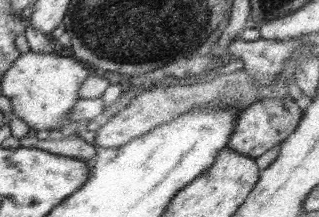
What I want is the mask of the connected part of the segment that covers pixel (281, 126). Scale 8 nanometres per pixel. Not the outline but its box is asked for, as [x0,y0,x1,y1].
[227,98,302,160]

